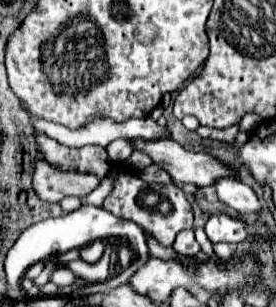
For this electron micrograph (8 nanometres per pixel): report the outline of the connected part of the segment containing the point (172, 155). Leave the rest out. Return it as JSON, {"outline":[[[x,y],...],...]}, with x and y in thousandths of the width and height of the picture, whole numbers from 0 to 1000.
{"outline":[[[464,453],[486,492],[522,492],[565,537],[594,537],[630,590],[688,596],[710,609],[754,609],[790,577],[848,570],[812,531],[732,492],[674,492],[630,453]]]}

